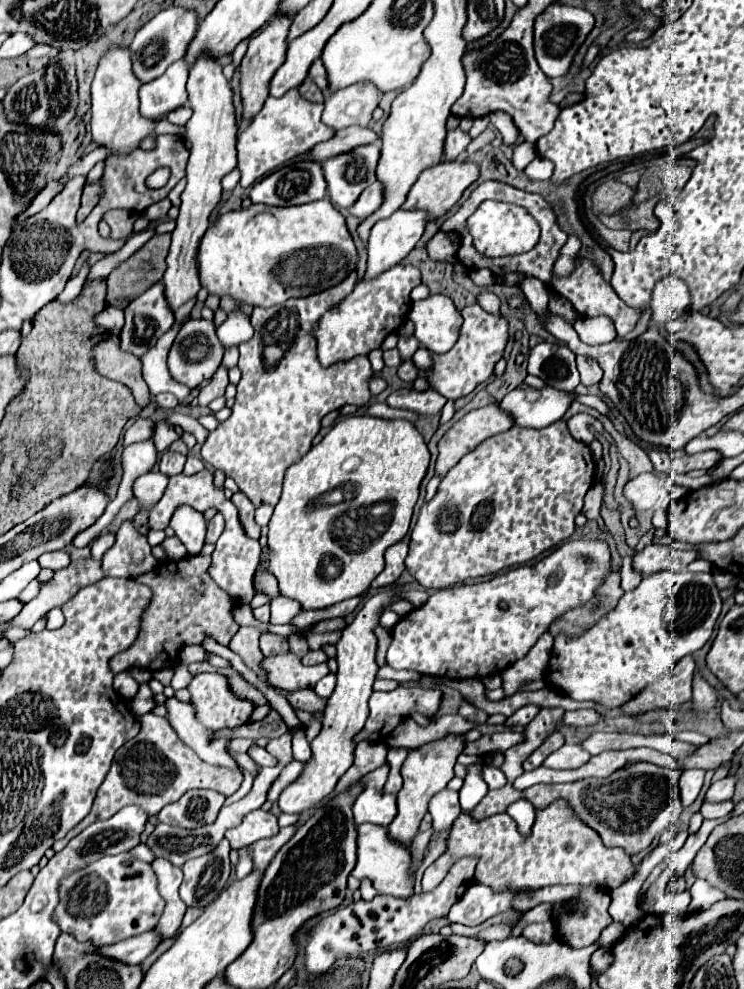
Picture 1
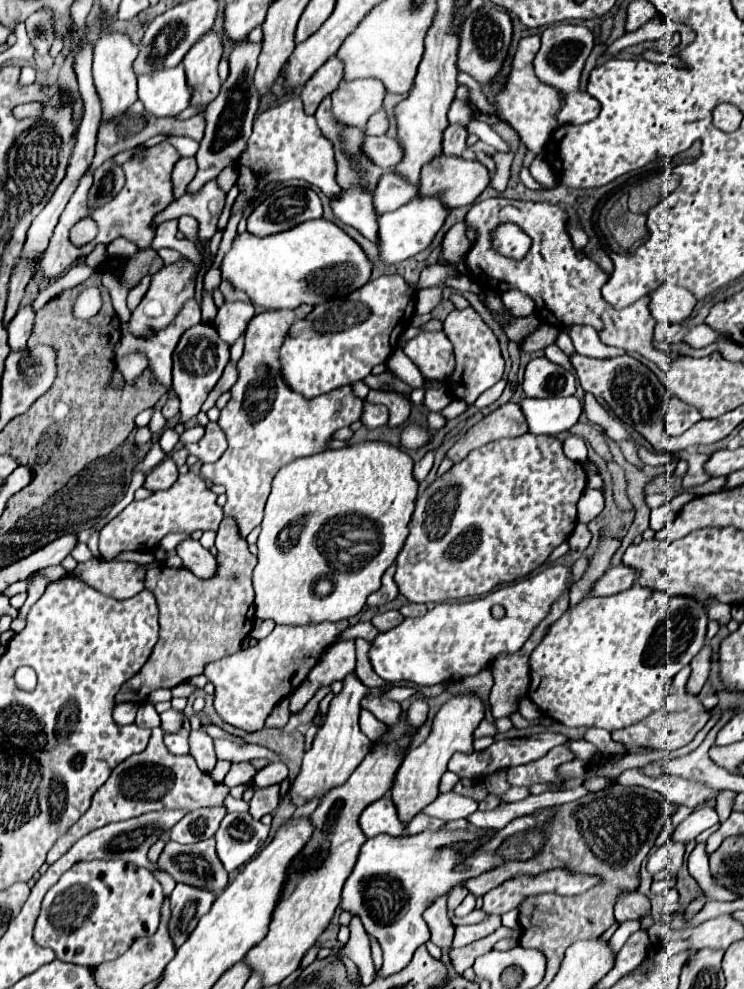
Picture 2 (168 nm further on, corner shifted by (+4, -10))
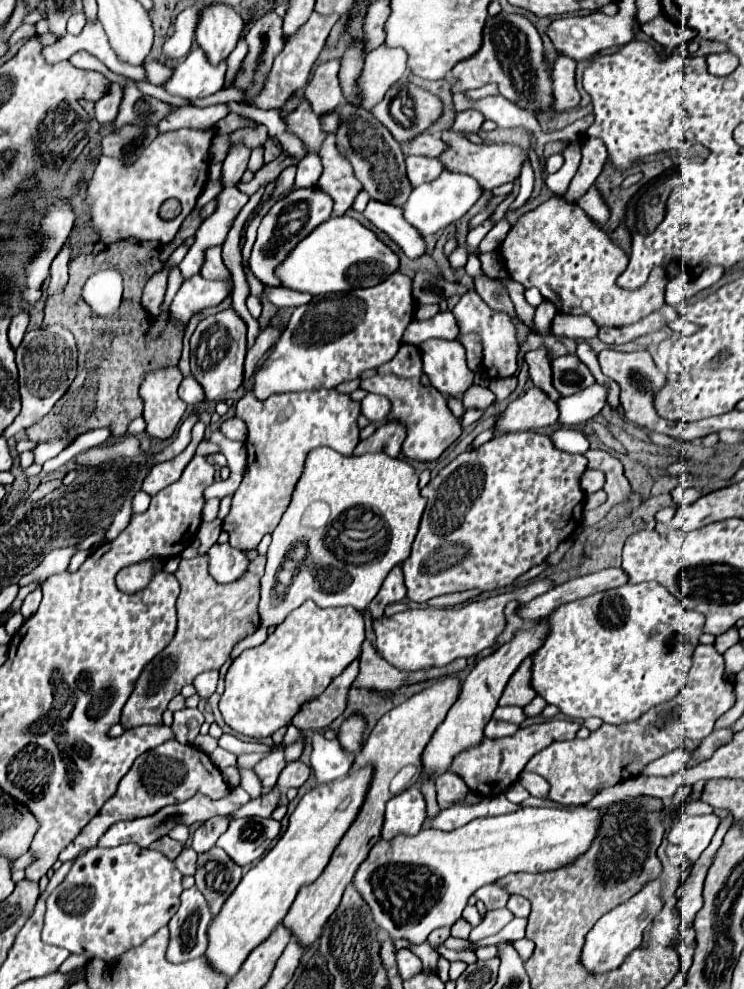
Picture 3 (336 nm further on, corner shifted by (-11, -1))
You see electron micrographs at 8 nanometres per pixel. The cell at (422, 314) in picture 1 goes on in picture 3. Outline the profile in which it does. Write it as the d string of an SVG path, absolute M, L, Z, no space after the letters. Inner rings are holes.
M430 338L428 342L420 344L420 354L422 354L422 364L424 364L424 374L428 374L430 384L444 396L462 396L468 386L474 382L474 372L466 364L466 350L460 344L460 340L446 342L442 338Z

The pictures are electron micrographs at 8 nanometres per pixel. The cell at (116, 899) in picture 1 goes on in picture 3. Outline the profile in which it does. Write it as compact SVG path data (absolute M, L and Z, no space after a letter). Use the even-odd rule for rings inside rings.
M120 844L116 848L92 848L80 856L64 882L46 900L46 918L42 938L46 944L62 946L72 954L82 954L88 960L112 960L126 950L140 946L170 922L180 906L182 874L162 852L136 844Z

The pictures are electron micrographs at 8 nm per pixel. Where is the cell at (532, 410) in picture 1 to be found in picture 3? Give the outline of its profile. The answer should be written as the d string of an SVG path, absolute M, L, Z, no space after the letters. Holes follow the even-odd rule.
M592 384L572 396L558 398L558 410L560 426L578 426L594 418L606 404L606 388L600 384Z

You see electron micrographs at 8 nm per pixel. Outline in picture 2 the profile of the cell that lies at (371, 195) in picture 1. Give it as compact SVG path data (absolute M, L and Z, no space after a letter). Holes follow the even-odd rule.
M389 171L381 177L381 183L377 185L377 191L373 195L373 205L381 215L385 211L393 211L405 205L409 199L413 199L413 195L417 195L417 191L419 191L419 185L413 185L403 175Z

